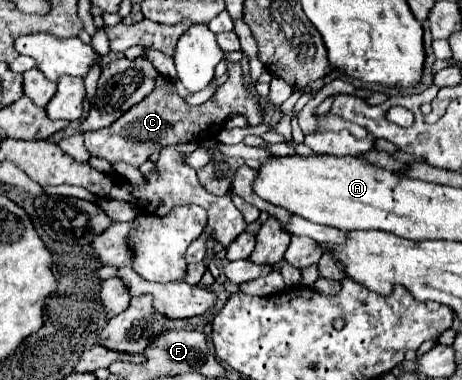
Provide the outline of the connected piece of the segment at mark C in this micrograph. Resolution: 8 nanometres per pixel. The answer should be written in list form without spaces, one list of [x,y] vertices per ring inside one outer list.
[[[228,62],[228,82],[220,84],[210,100],[206,100],[200,106],[186,104],[178,94],[168,76],[158,76],[156,88],[152,94],[148,94],[142,102],[132,106],[122,118],[118,118],[112,126],[96,130],[96,132],[84,132],[86,150],[92,156],[104,158],[110,164],[114,162],[126,162],[134,168],[140,168],[154,152],[164,150],[166,146],[174,144],[186,144],[186,142],[202,142],[214,138],[224,122],[234,114],[244,114],[248,118],[250,126],[258,126],[262,122],[262,112],[258,106],[256,96],[244,86],[242,82],[242,70],[238,64]]]

